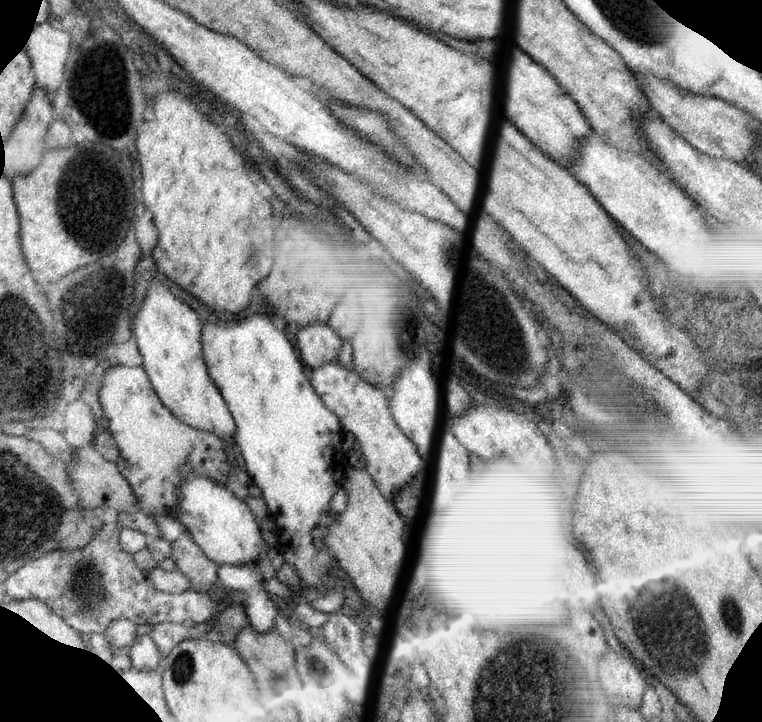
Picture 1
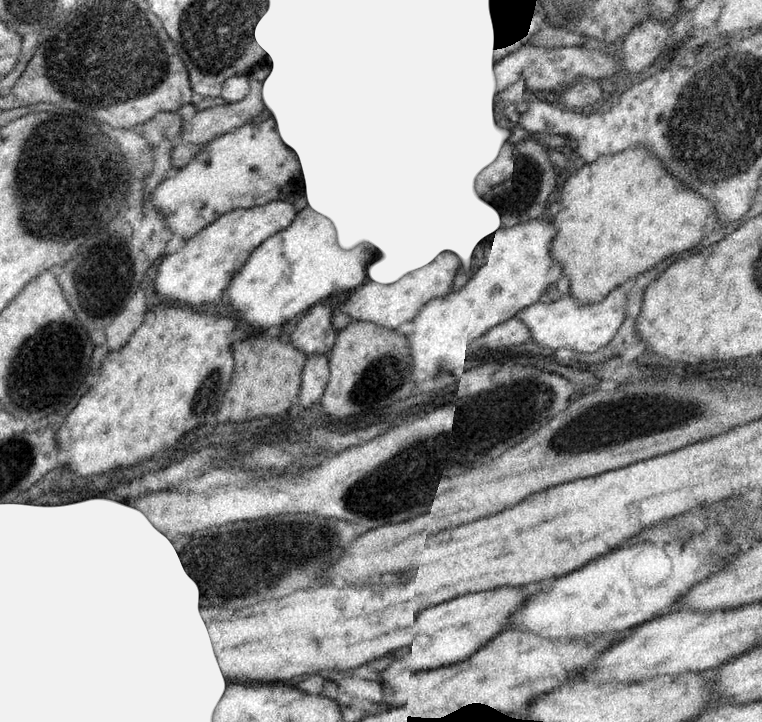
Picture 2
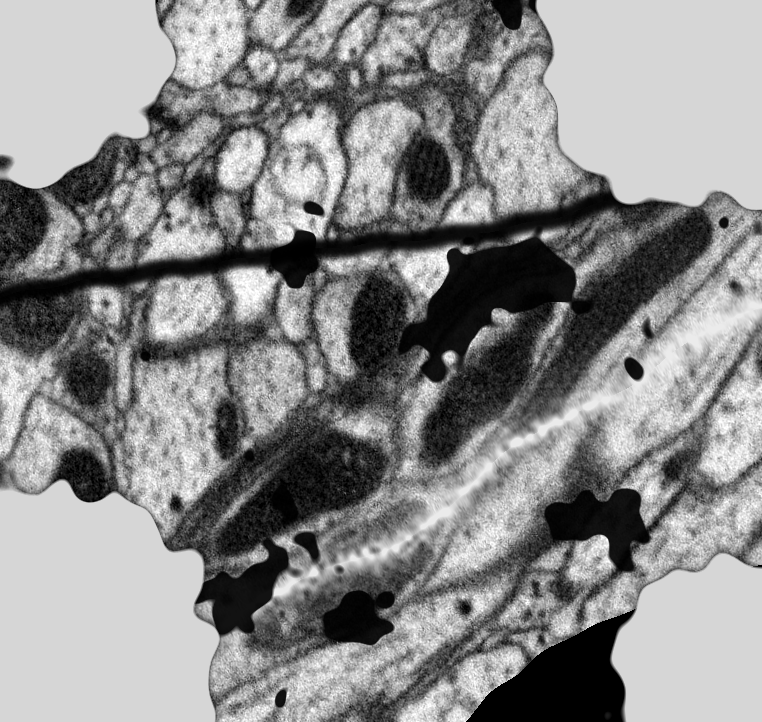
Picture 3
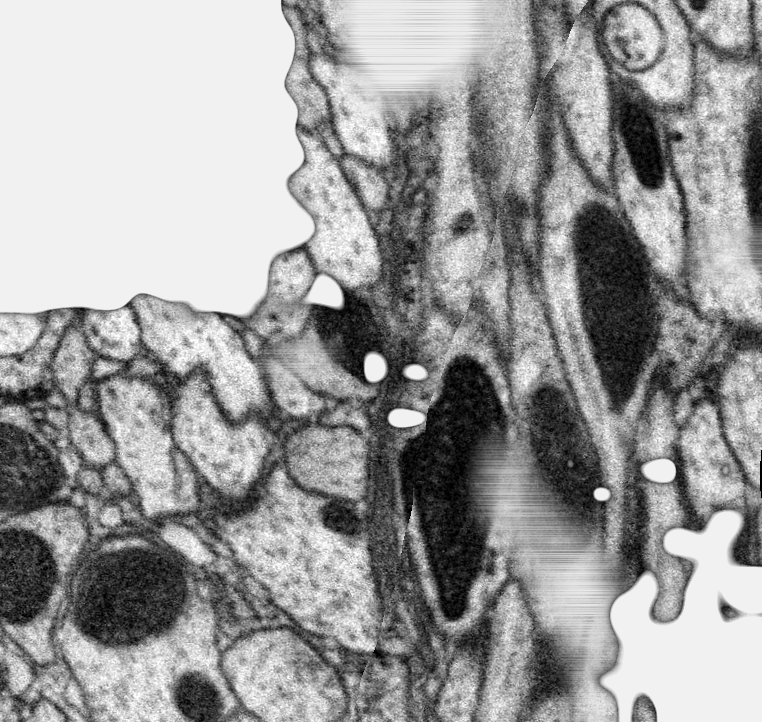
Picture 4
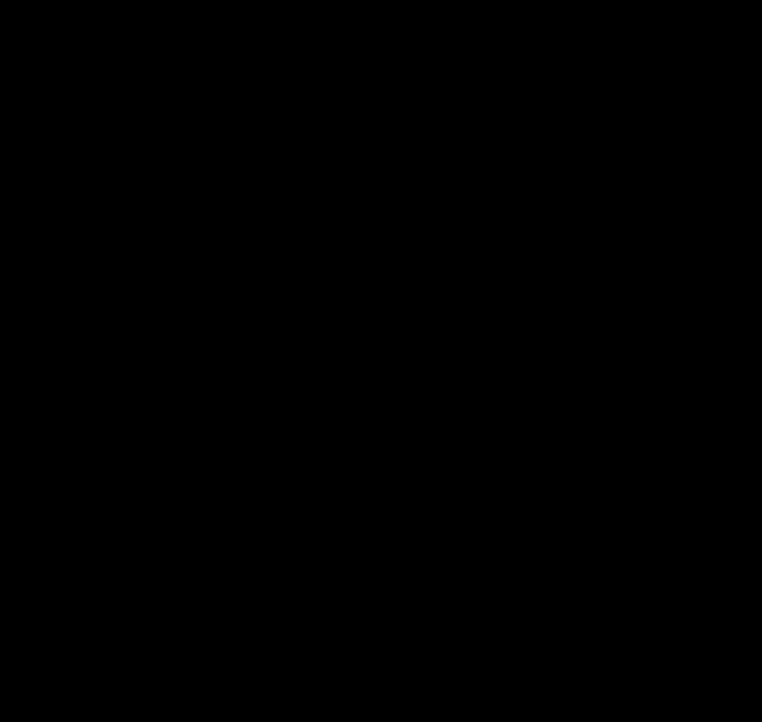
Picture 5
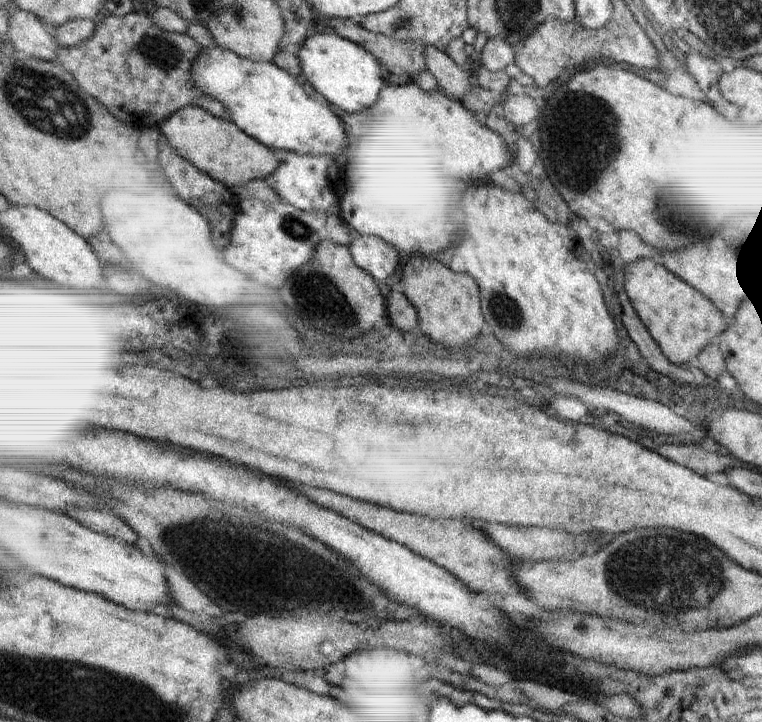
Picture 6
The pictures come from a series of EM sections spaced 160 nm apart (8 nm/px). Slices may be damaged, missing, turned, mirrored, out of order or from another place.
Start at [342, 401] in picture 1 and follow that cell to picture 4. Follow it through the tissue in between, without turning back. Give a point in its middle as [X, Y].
[276, 288]

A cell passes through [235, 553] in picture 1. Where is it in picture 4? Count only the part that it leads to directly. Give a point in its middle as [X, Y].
[109, 324]

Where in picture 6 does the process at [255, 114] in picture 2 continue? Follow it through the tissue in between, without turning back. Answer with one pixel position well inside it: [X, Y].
[453, 80]

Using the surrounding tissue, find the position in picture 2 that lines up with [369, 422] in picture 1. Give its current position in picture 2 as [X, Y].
[372, 305]

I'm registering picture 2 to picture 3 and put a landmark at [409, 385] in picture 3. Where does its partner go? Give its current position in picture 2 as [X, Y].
[399, 427]

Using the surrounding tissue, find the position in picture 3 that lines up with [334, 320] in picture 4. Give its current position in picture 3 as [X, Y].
[383, 274]

